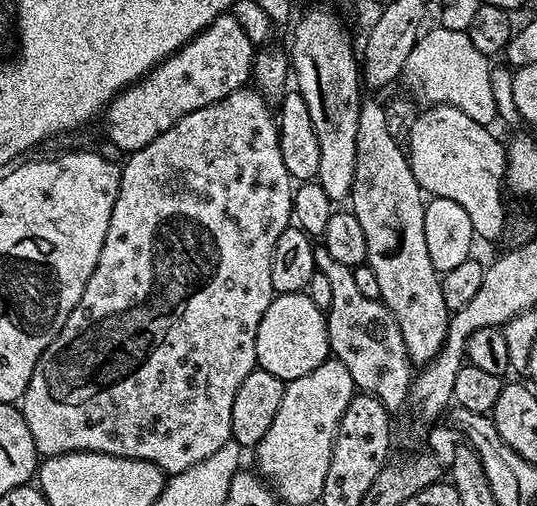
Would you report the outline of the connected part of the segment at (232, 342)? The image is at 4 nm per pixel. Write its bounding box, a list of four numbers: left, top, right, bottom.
[20,88,294,476]

